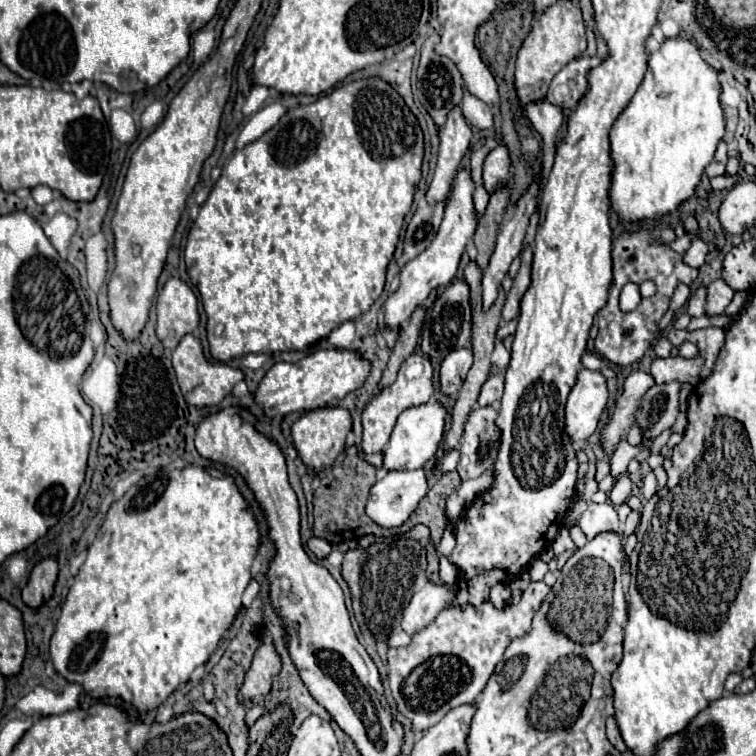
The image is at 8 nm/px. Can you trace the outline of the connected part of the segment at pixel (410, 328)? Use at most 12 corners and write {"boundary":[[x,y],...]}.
{"boundary":[[417,306],[401,326],[381,386],[389,386],[401,362],[413,354],[425,318]]}

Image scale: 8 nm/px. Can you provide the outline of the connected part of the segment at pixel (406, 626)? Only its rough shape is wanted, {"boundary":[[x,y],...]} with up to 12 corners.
{"boundary":[[427,580],[403,612],[401,626],[415,634],[455,600],[457,590]]}

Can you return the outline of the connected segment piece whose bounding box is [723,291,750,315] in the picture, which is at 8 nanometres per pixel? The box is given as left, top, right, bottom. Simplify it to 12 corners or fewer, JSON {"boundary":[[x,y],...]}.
{"boundary":[[735,291],[723,315],[738,314],[750,296],[749,291]]}

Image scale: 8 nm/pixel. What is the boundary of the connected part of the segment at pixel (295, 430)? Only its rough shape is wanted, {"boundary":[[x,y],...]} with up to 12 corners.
{"boundary":[[319,408],[291,426],[307,472],[319,474],[345,448],[351,414]]}

